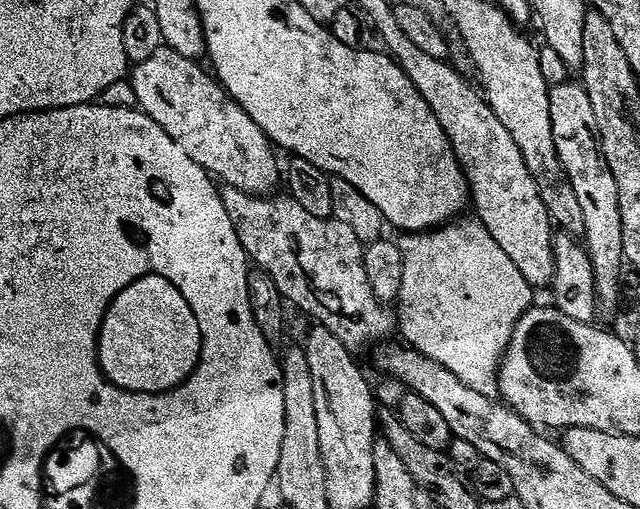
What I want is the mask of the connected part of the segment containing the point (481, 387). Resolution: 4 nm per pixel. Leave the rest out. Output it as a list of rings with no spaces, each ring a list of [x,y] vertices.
[[[452,222],[435,230],[419,234],[404,234],[399,237],[400,251],[404,253],[404,273],[402,274],[402,286],[400,287],[398,301],[400,332],[412,343],[409,345],[415,351],[420,352],[428,360],[433,360],[443,366],[450,374],[457,376],[461,383],[465,384],[470,390],[492,398],[500,392],[498,373],[501,371],[502,361],[508,351],[508,346],[516,336],[516,326],[520,323],[524,313],[533,307],[532,295],[534,295],[534,289],[531,284],[526,282],[526,278],[522,278],[522,270],[518,270],[518,266],[514,266],[514,262],[510,262],[510,254],[506,254],[506,250],[502,250],[502,246],[498,246],[498,242],[494,242],[494,238],[484,229],[483,224],[479,222],[473,222],[473,224],[456,223],[460,222]]]

